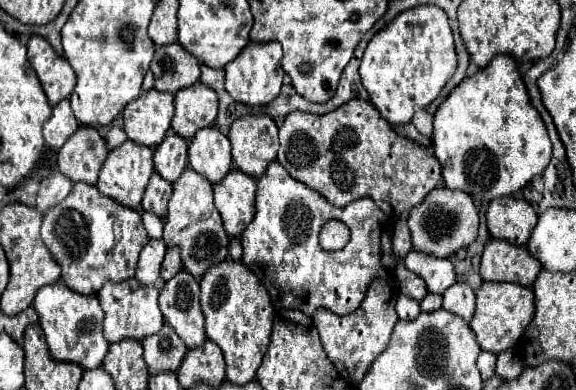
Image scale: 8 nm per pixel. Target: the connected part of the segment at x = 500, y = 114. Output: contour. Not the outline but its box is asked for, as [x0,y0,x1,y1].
[433,54,551,202]

